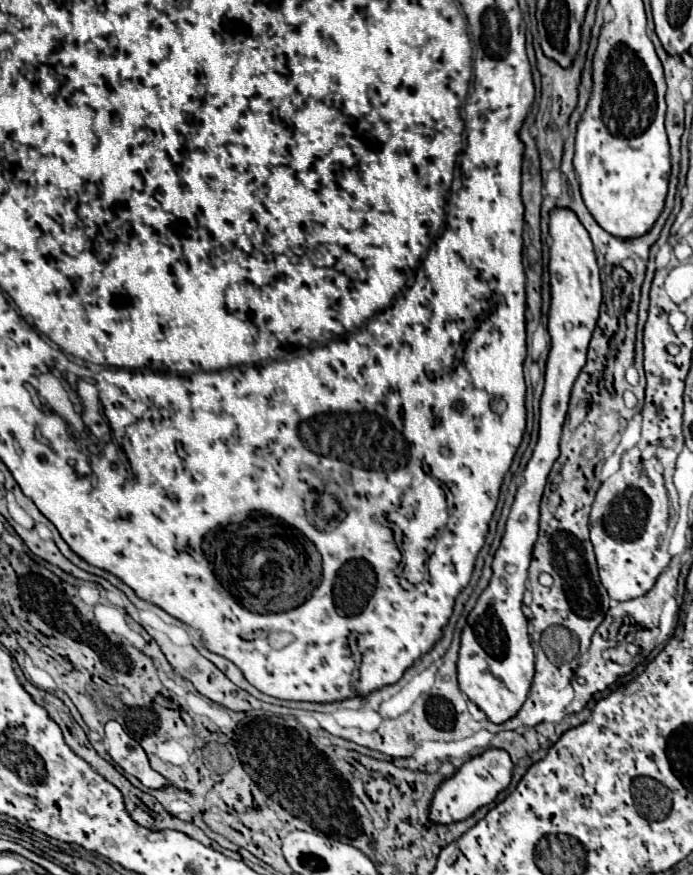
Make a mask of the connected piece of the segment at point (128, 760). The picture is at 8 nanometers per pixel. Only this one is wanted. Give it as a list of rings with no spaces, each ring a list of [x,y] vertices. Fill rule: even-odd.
[[[113,720],[105,724],[103,746],[117,766],[121,766],[127,774],[135,776],[137,780],[141,780],[147,788],[165,790],[169,786],[169,780],[149,766],[143,748],[133,738],[129,738],[127,732]]]

